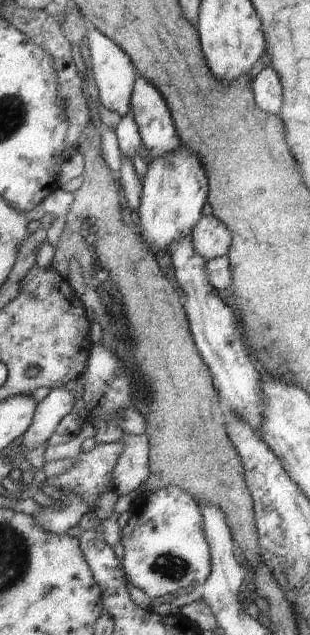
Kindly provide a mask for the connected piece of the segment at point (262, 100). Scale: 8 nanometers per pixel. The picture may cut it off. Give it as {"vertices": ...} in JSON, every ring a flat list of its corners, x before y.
{"vertices":[[262,66,254,74,253,92,257,104,271,114,281,115,283,85,278,72,272,67]]}

